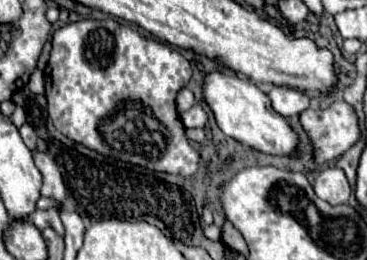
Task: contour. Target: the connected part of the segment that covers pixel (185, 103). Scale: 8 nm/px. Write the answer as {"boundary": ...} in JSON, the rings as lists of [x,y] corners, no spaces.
{"boundary":[[[183,88],[183,90],[177,94],[177,112],[183,114],[183,112],[187,112],[193,104],[195,104],[194,94],[191,94],[187,88]]]}

